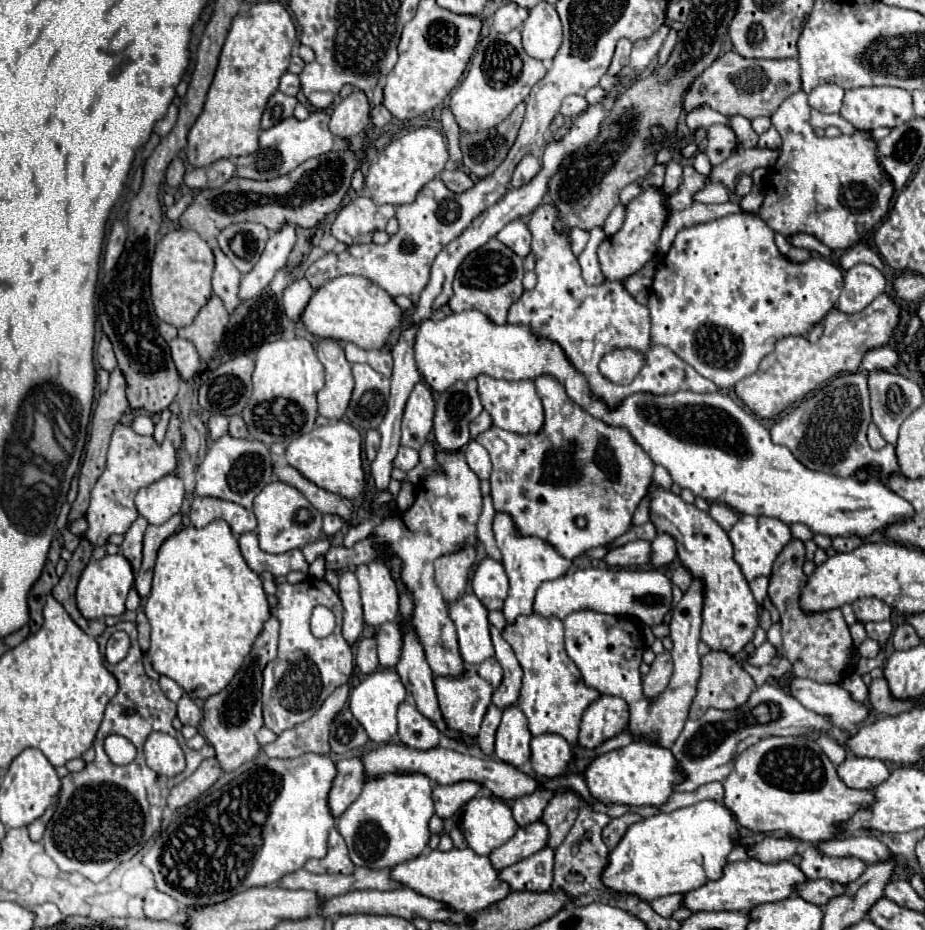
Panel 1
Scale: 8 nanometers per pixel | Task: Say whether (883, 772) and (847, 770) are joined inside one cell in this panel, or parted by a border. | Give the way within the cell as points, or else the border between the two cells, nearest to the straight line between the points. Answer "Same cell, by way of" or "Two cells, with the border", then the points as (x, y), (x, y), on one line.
Same cell, by way of (867, 765)

